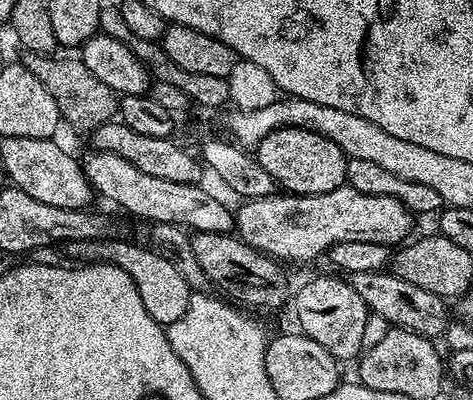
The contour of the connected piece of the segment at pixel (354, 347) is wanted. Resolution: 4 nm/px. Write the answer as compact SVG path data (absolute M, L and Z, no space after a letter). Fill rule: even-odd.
M339 275L331 276L335 277L315 277L305 282L296 293L294 290L295 317L304 337L313 339L313 343L321 343L321 347L340 362L354 362L364 352L361 335L364 334L369 310L346 279Z

